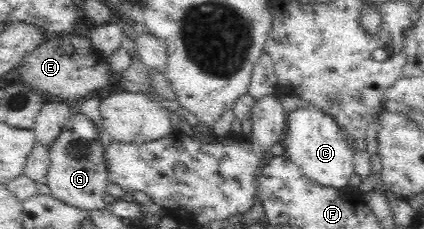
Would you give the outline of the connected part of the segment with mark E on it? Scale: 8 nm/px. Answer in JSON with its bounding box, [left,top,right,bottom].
[16,33,113,100]

